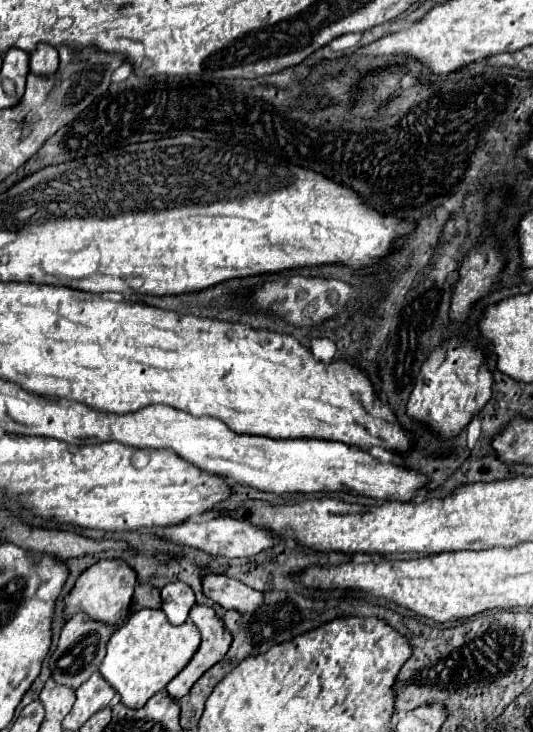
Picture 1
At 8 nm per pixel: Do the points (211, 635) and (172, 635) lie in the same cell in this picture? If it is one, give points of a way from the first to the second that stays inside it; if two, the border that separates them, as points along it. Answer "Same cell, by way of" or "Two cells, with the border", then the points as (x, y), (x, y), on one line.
Two cells, with the border (165, 690), (166, 686), (188, 665), (188, 662), (198, 651), (201, 644), (200, 630), (192, 621), (188, 620)

